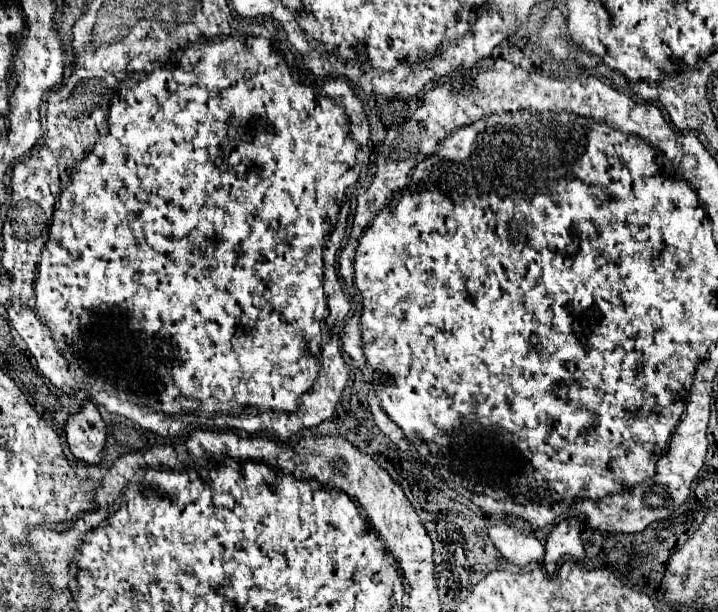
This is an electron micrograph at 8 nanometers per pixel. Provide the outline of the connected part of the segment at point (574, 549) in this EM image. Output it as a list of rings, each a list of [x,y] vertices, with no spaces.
[[[577,518],[561,520],[551,534],[545,540],[545,568],[547,574],[553,576],[559,562],[565,560],[565,556],[571,556],[573,560],[583,558],[583,544],[579,538],[581,524]]]

